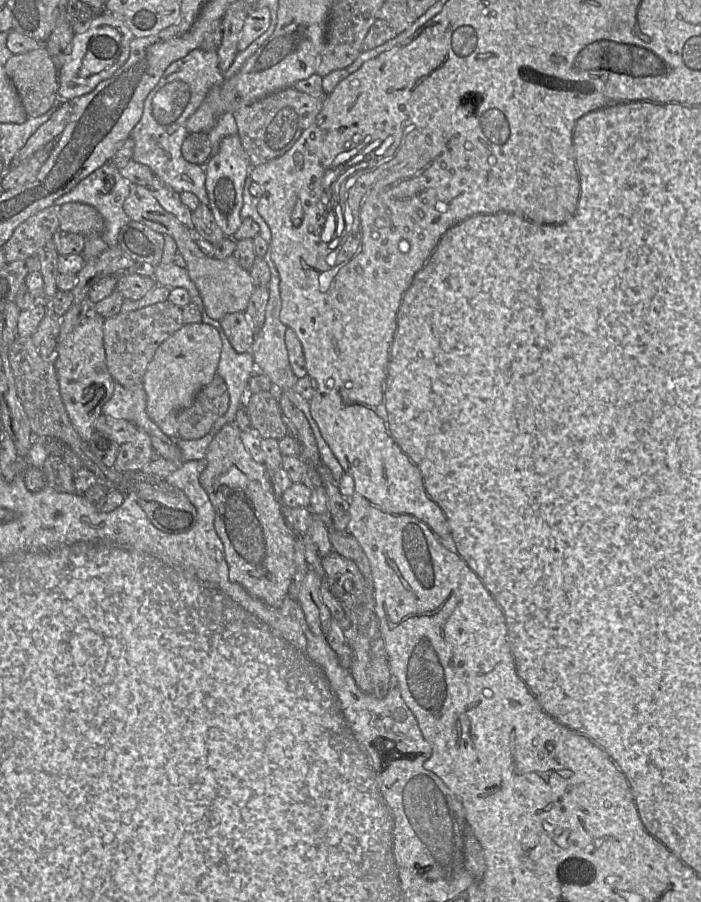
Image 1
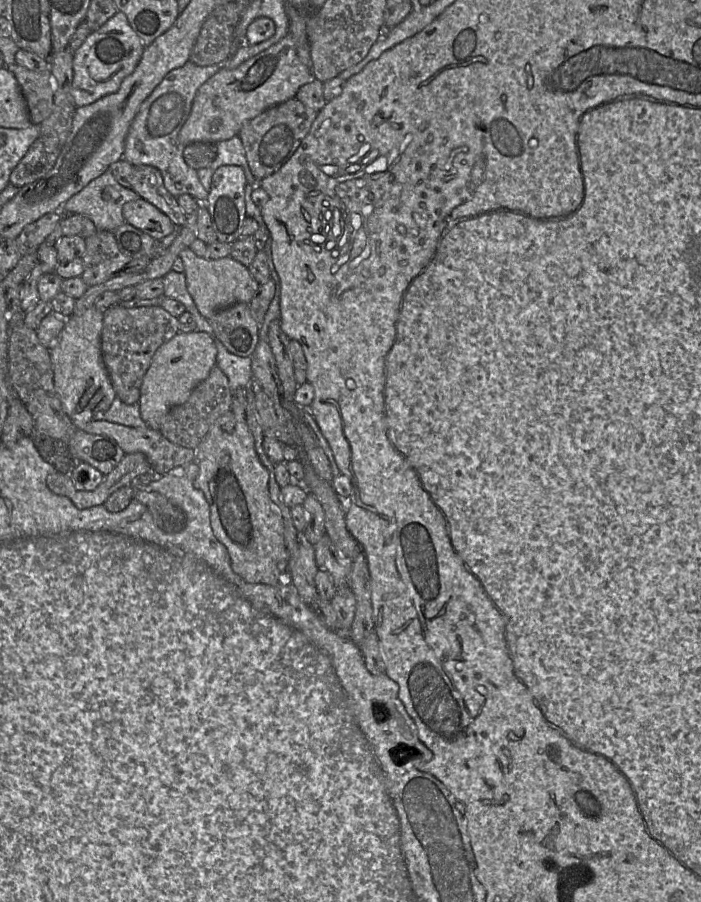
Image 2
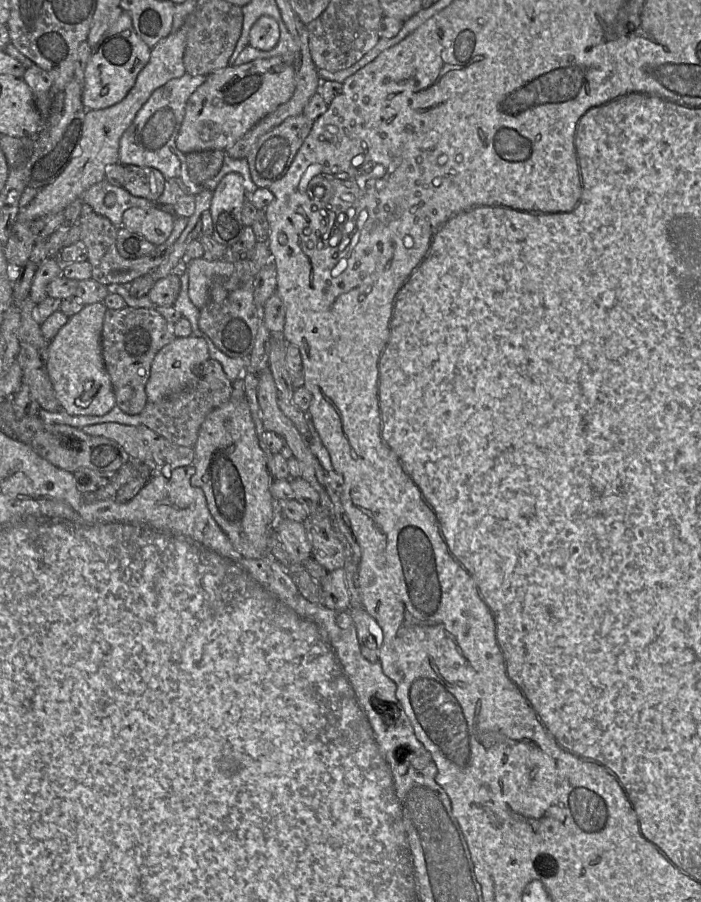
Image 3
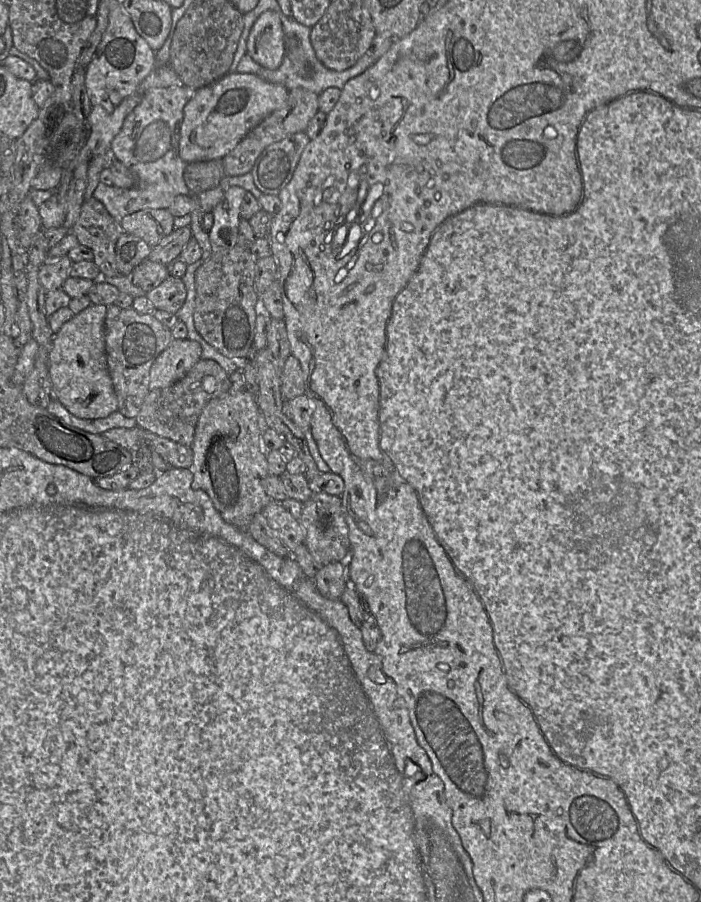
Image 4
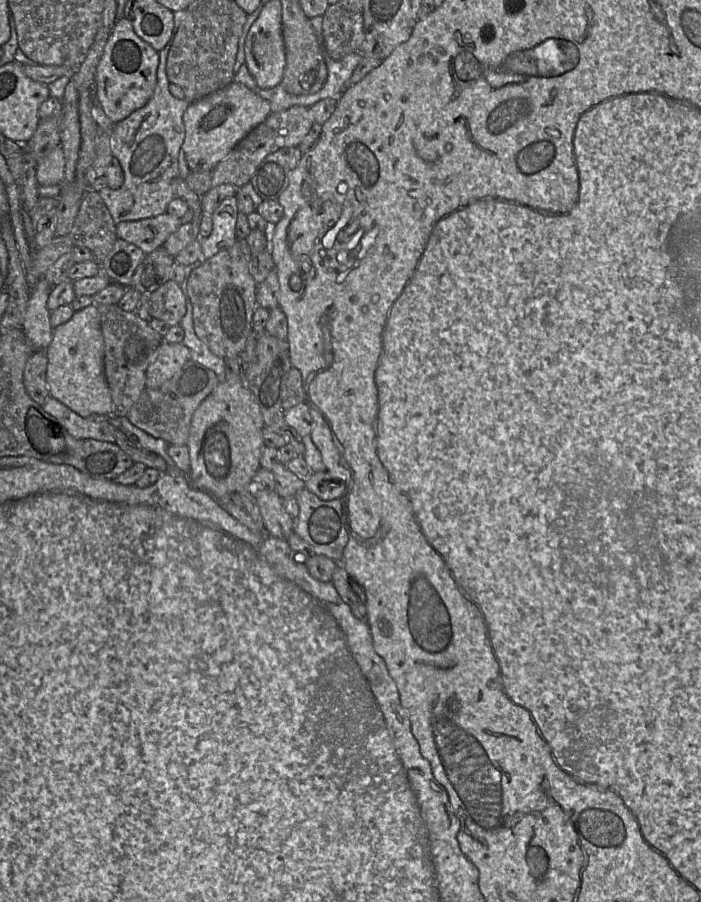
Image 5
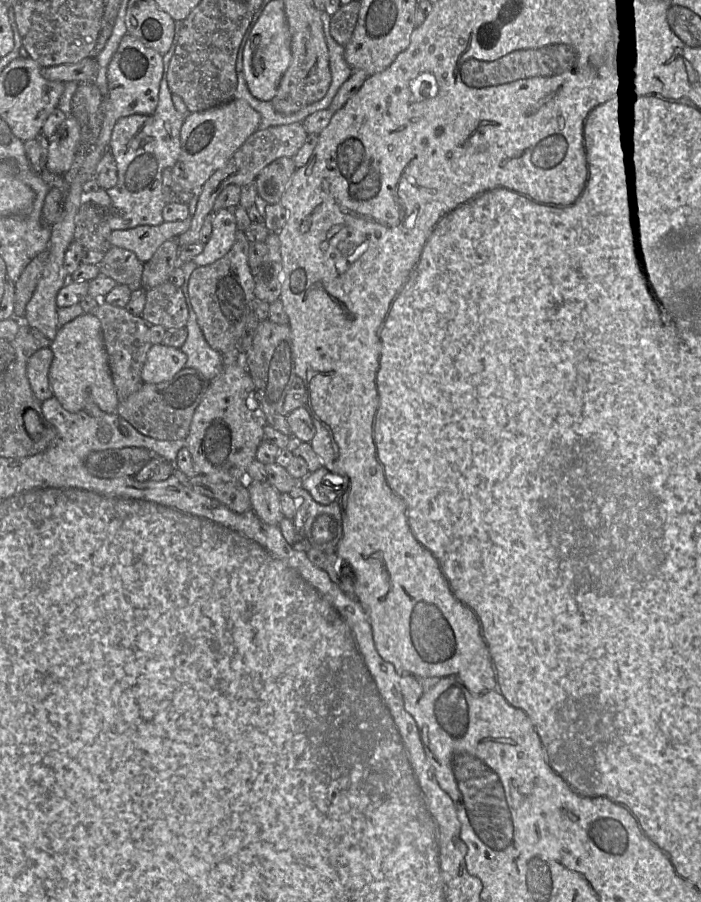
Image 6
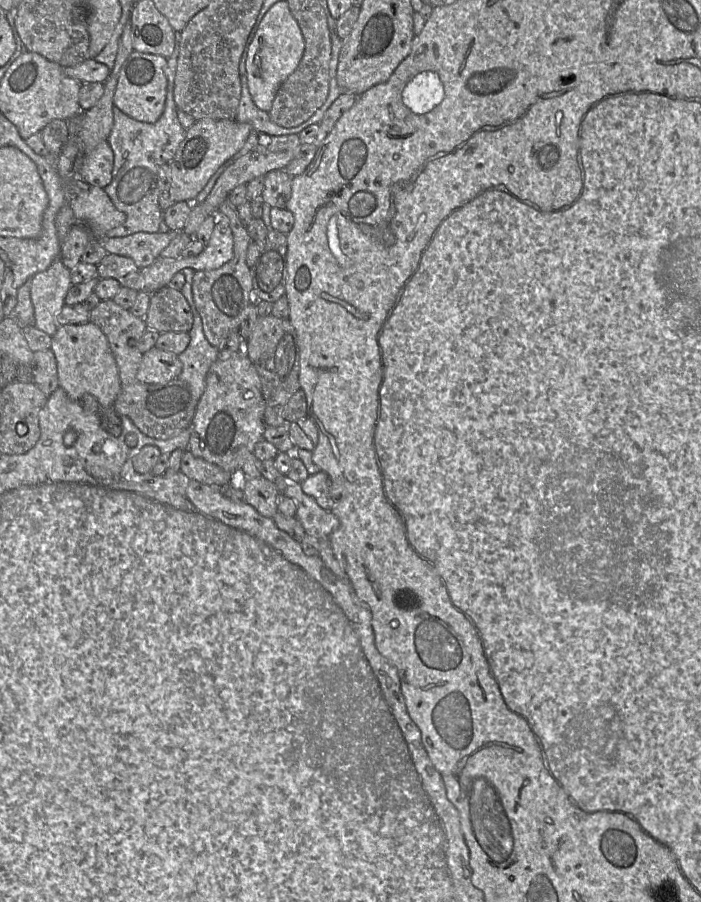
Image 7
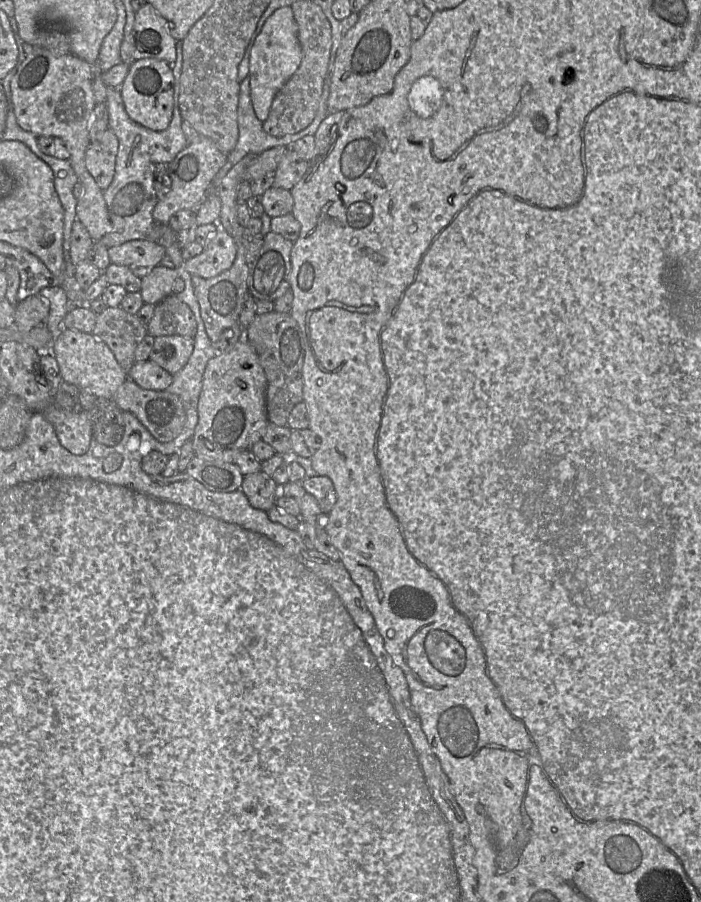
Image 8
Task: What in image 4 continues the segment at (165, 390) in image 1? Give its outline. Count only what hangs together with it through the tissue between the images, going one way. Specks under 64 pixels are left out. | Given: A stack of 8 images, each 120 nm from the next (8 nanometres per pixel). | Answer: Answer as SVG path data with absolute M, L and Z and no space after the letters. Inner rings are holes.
M173 339L151 366L149 391L169 387L182 379L201 359L201 353L198 342Z

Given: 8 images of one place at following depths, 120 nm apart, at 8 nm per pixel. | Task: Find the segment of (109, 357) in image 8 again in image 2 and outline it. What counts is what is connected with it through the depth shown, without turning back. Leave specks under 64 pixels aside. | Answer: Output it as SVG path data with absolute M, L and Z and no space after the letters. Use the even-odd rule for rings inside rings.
M95 306L82 314L73 314L50 348L54 387L64 412L78 430L93 421L96 413L110 408L116 397L101 353L104 311Z

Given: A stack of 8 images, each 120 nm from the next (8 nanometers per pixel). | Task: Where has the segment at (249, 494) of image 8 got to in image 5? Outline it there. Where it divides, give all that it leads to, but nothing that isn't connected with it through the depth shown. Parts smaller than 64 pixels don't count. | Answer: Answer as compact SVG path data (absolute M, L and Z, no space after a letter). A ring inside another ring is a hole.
M253 490L264 521L265 530L272 536L286 540L294 533L294 519L282 506L282 498L275 491Z

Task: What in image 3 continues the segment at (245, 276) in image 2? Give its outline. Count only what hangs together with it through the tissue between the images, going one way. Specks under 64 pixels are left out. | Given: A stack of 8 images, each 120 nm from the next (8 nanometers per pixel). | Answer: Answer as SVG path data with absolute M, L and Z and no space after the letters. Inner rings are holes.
M204 258L187 261L188 293L191 302L202 309L210 300L210 291L218 278L229 278L234 273L232 259L208 261Z

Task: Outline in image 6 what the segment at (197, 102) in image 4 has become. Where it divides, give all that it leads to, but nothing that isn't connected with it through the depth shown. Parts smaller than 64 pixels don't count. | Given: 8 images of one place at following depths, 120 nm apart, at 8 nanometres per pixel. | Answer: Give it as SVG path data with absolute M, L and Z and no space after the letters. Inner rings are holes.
M236 98L222 106L188 114L180 133L180 153L171 168L174 181L183 189L197 193L243 143L259 130L260 121L261 116L255 109L246 101Z

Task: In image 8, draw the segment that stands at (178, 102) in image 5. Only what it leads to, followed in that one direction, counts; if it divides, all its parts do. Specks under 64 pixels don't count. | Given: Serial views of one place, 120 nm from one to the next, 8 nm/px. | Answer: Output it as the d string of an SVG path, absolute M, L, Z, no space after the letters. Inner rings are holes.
M176 42L176 61L172 67L174 77L173 114L168 128L153 131L133 121L125 111L120 88L107 87L108 128L118 139L115 173L110 186L103 192L111 231L99 241L106 248L119 246L132 240L147 240L154 223L153 210L158 202L154 189L154 172L159 164L169 164L188 145L182 132L183 119L178 106L180 75L182 70L182 43Z

